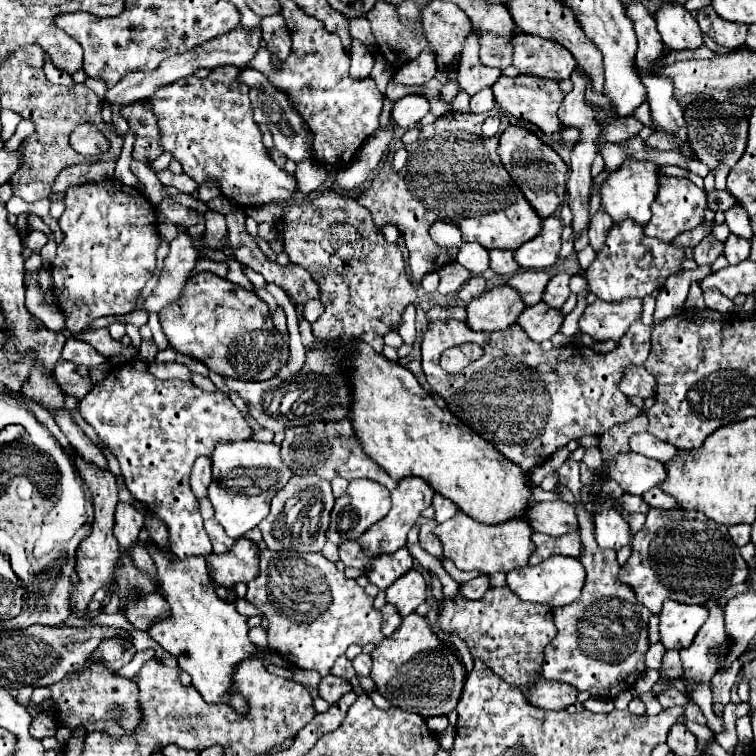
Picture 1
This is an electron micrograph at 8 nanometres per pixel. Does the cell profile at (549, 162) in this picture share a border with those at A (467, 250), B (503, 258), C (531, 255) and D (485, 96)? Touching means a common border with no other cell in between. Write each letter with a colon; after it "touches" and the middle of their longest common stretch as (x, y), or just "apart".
A: apart
B: apart
C: touches (550, 214)
D: apart

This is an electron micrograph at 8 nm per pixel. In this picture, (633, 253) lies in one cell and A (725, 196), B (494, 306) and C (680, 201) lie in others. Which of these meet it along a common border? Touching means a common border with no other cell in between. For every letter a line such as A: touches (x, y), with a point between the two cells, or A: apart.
A: apart
B: apart
C: touches (654, 237)

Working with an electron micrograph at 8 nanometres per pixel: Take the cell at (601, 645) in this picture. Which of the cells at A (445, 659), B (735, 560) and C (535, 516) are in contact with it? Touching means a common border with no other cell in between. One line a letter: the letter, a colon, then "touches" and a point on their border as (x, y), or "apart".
A: apart
B: touches (633, 591)
C: touches (576, 516)

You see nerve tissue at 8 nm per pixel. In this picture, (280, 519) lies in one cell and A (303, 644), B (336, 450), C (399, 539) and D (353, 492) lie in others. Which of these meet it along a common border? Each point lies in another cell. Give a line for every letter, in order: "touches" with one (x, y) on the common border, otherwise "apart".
A: touches (291, 549)
B: touches (313, 474)
C: apart
D: touches (329, 520)

